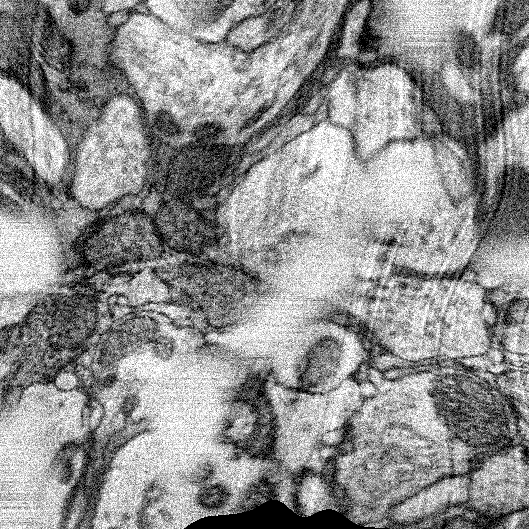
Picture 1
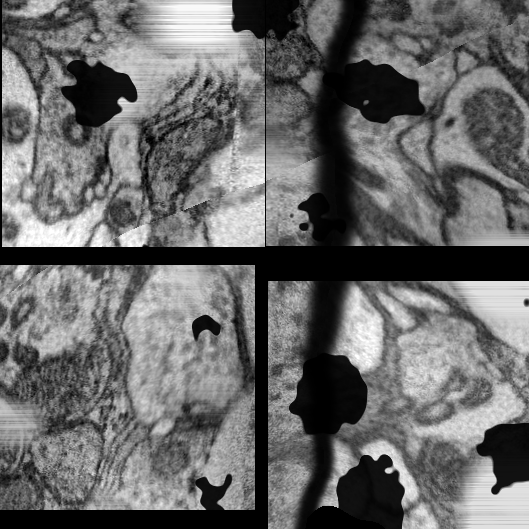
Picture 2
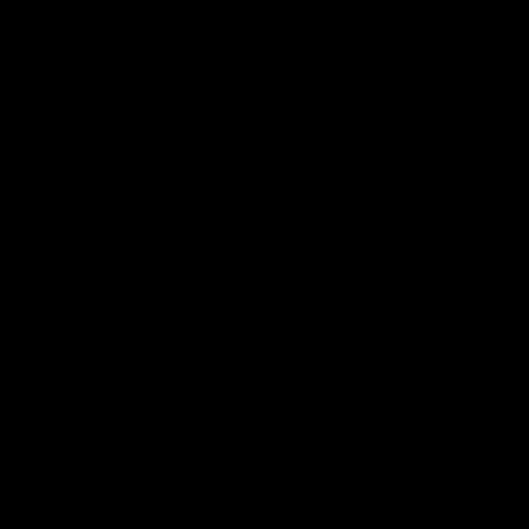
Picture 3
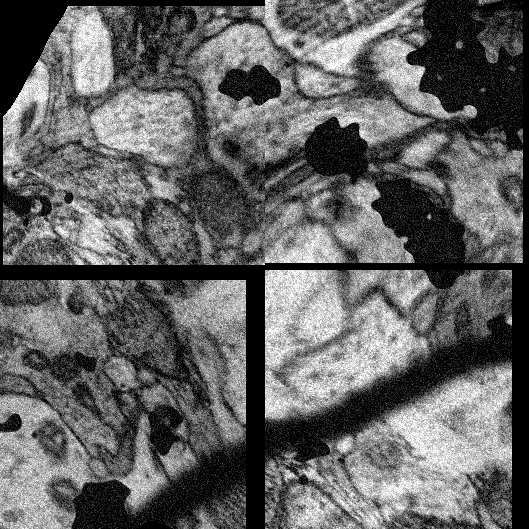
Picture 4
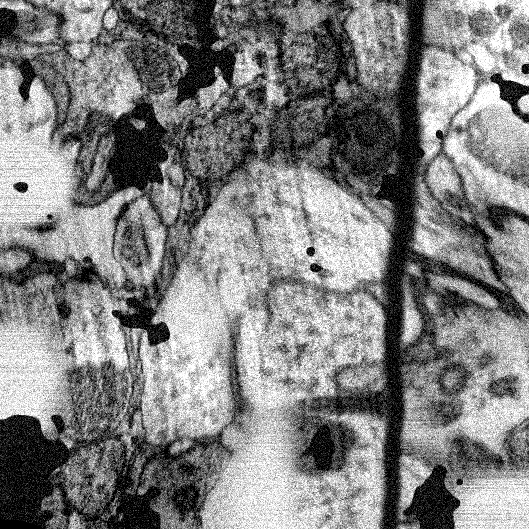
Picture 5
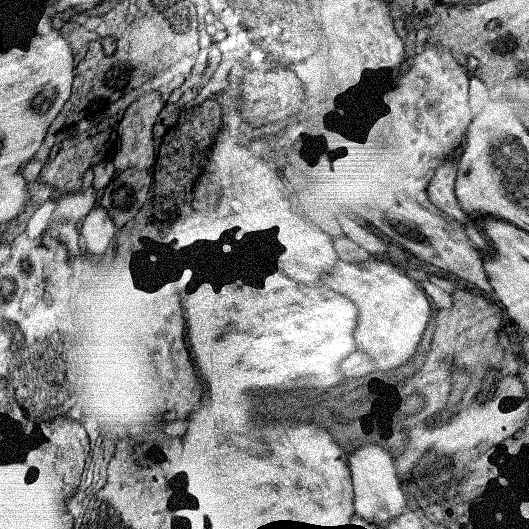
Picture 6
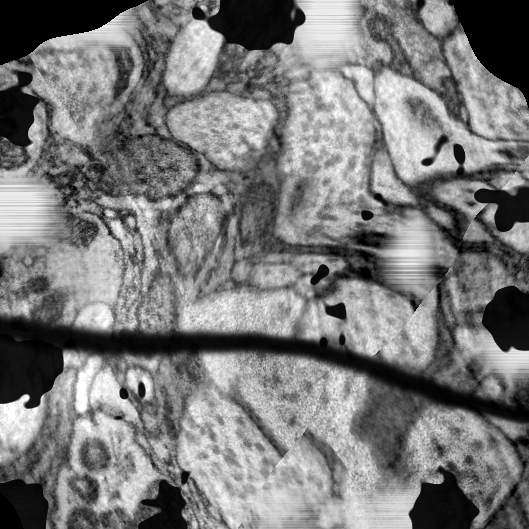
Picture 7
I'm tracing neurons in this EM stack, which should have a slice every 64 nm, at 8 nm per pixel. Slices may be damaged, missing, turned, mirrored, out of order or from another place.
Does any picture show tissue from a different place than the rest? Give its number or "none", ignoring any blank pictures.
none

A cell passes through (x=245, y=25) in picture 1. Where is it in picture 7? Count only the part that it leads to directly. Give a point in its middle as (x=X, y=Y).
(x=384, y=181)

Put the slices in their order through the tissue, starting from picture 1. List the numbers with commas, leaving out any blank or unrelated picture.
1, 5, 4, 2, 6, 7

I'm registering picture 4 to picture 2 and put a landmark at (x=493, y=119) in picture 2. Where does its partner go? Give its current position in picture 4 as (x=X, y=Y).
(x=322, y=5)

